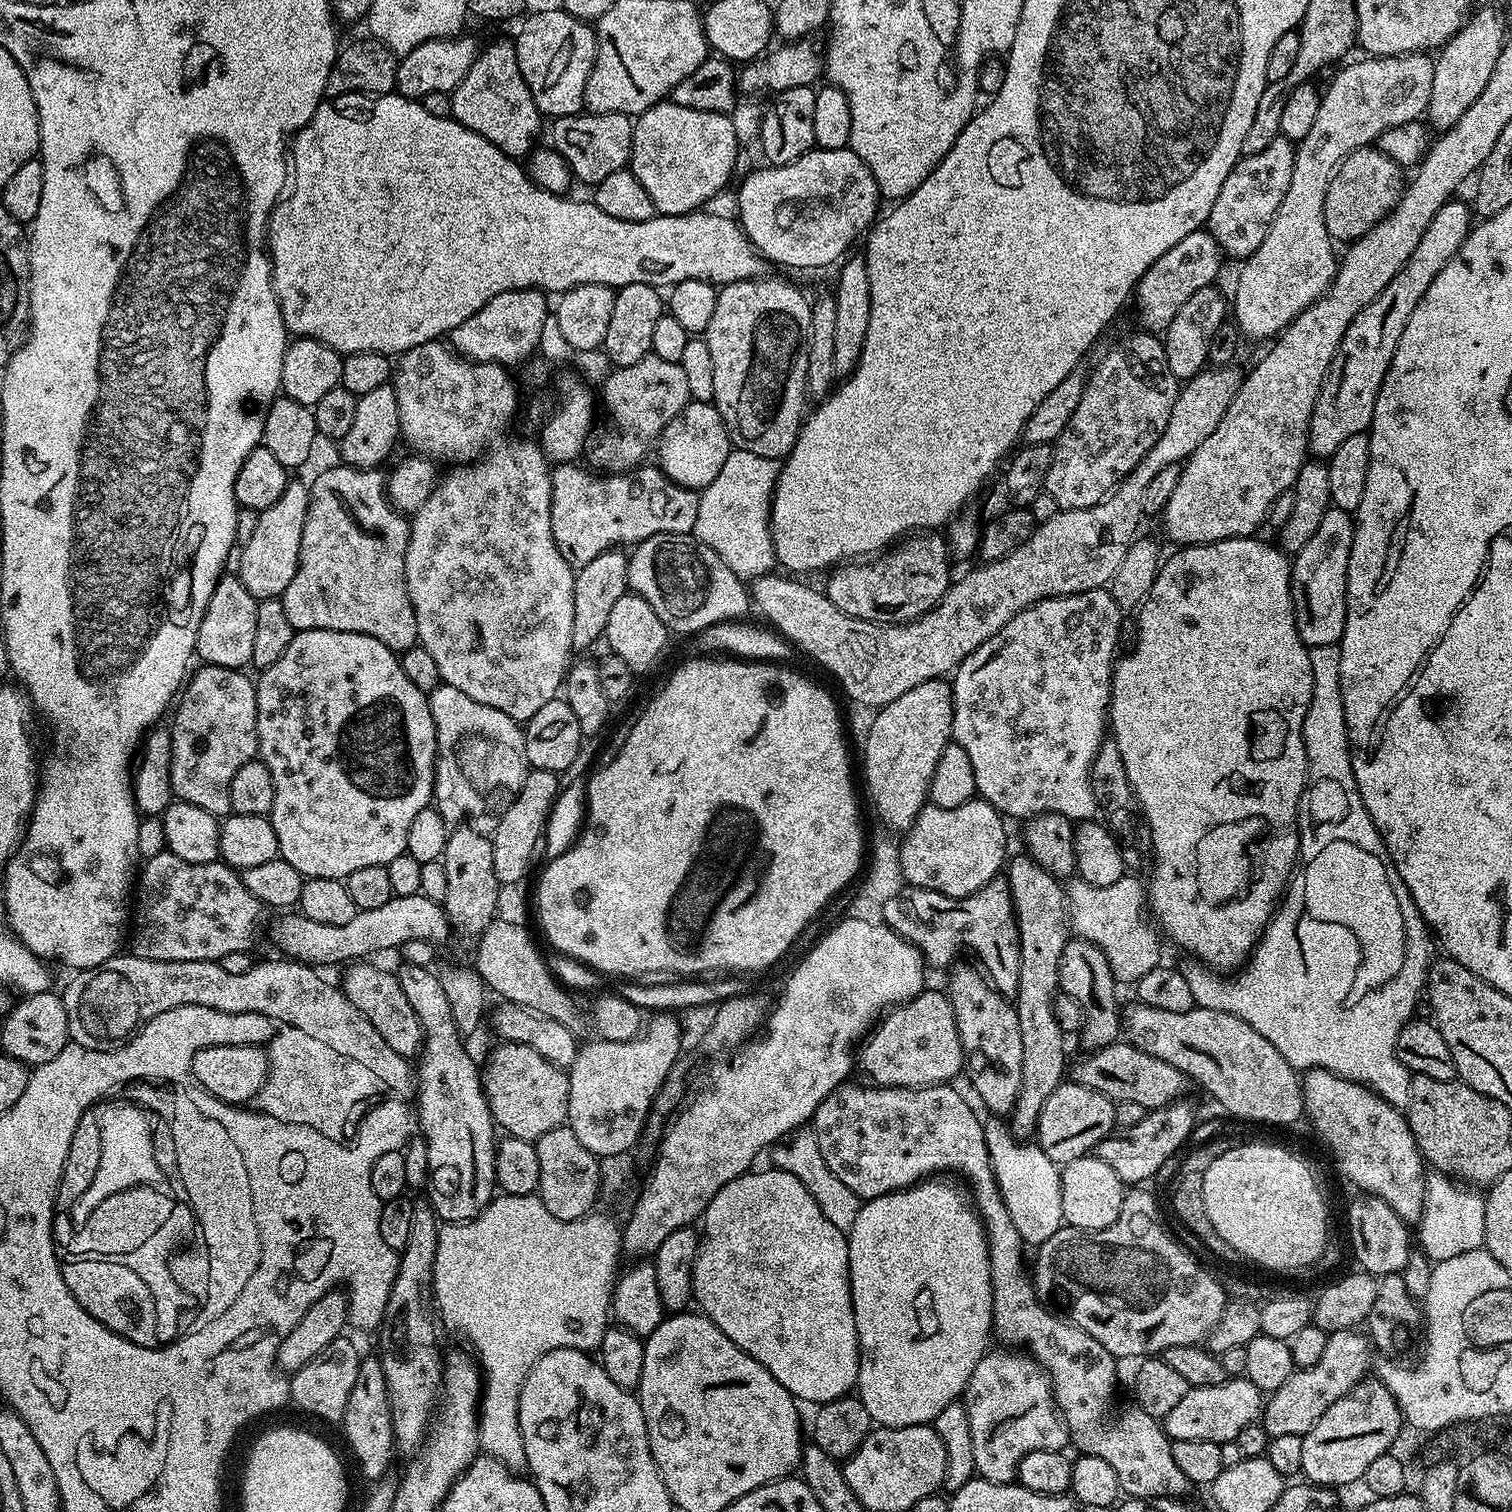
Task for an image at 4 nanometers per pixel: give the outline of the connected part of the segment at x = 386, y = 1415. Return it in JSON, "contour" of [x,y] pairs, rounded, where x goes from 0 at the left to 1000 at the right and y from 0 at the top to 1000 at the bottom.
{"contour":[[[239,899],[237,903],[237,911],[234,911],[234,919],[231,919],[231,927],[229,927],[229,933],[226,940],[228,950],[235,962],[235,968],[243,980],[253,979],[257,973],[257,968],[261,964],[261,953],[259,952],[259,933],[257,927],[255,909],[253,909],[251,899]]]}

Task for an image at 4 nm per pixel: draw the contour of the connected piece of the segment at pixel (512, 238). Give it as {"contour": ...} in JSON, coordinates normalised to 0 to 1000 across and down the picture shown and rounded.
{"contour":[[[251,62],[248,64],[249,66],[246,69],[246,72],[243,74],[243,77],[241,77],[229,77],[228,74],[224,74],[222,71],[222,68],[212,68],[211,73],[208,75],[208,78],[205,78],[205,81],[198,87],[195,88],[192,93],[192,126],[183,134],[180,138],[180,144],[177,146],[177,157],[176,163],[177,169],[180,173],[180,188],[181,189],[181,194],[183,199],[185,203],[185,207],[188,211],[188,214],[190,216],[191,220],[194,223],[200,224],[202,225],[210,225],[216,229],[218,229],[222,233],[229,234],[231,233],[252,233],[253,235],[259,237],[263,234],[270,233],[274,229],[279,229],[285,225],[291,225],[294,221],[298,221],[303,216],[306,216],[306,213],[308,213],[308,210],[316,208],[316,205],[319,205],[319,202],[321,202],[321,200],[324,200],[324,197],[327,197],[329,194],[332,194],[335,192],[340,192],[341,190],[356,190],[360,194],[372,194],[376,193],[380,189],[383,188],[400,188],[401,190],[408,191],[411,189],[417,189],[419,187],[425,187],[425,188],[431,188],[431,190],[437,192],[441,191],[448,187],[454,187],[454,185],[466,185],[474,189],[479,188],[485,188],[485,187],[491,187],[491,185],[499,185],[506,182],[505,177],[507,173],[503,167],[496,160],[496,157],[492,154],[492,151],[489,150],[486,145],[484,146],[481,143],[476,143],[474,140],[468,140],[469,139],[461,139],[459,140],[454,140],[451,143],[431,143],[427,147],[411,147],[411,144],[403,144],[403,142],[400,142],[399,139],[396,139],[396,136],[393,134],[389,135],[386,132],[375,132],[375,129],[362,127],[358,125],[351,118],[349,114],[346,110],[344,111],[339,104],[336,103],[332,99],[329,99],[329,97],[327,97],[324,94],[321,94],[321,91],[319,91],[316,89],[313,89],[313,86],[311,86],[308,83],[306,83],[303,80],[298,78],[287,78],[287,75],[284,75],[284,73],[282,73],[280,68],[277,66],[272,66],[270,63],[264,62]]]}

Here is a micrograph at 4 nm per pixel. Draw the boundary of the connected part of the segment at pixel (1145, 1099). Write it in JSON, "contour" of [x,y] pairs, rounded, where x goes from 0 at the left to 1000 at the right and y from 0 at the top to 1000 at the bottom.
{"contour":[[[747,689],[733,690],[731,693],[720,695],[715,701],[708,702],[708,712],[711,716],[718,717],[724,721],[730,723],[736,729],[744,728],[753,729],[757,734],[771,733],[781,724],[784,718],[783,710],[780,709],[774,702],[769,702],[769,700],[763,700],[763,697],[758,697],[751,693]]]}

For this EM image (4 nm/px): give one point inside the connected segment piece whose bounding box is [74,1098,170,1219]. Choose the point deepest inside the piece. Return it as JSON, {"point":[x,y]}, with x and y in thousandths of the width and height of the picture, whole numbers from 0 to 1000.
{"point":[80,752]}

